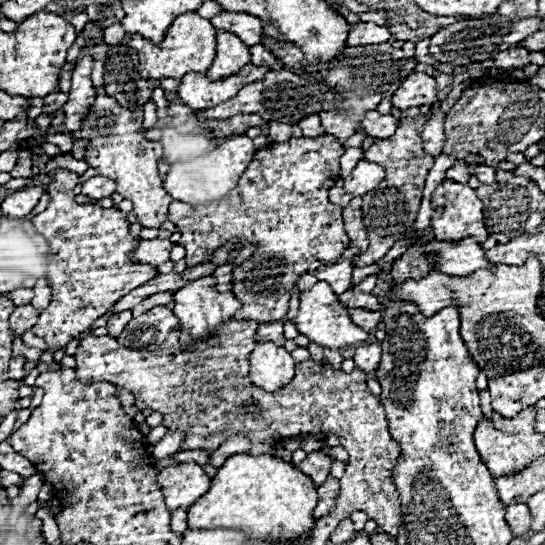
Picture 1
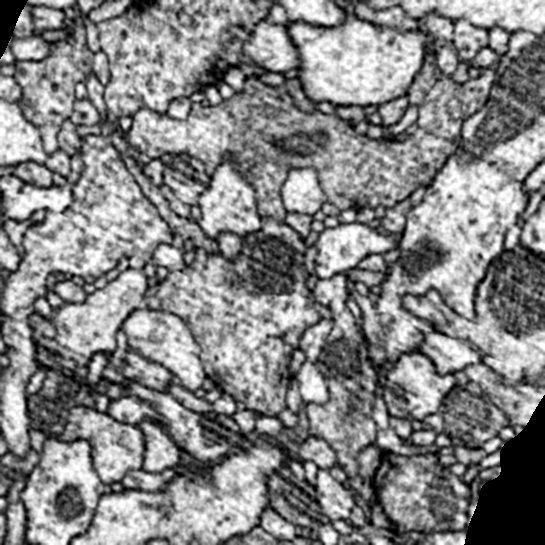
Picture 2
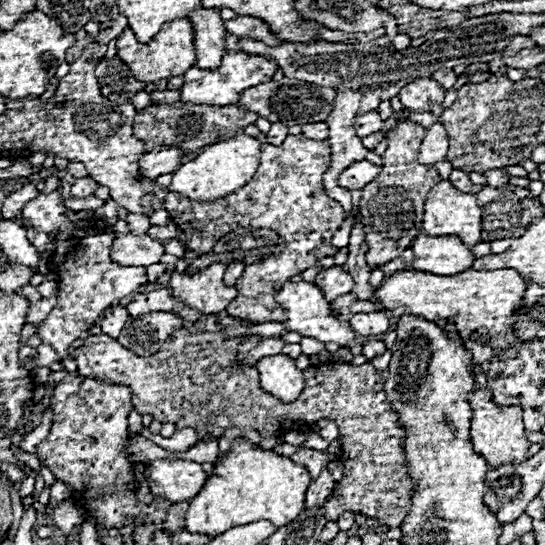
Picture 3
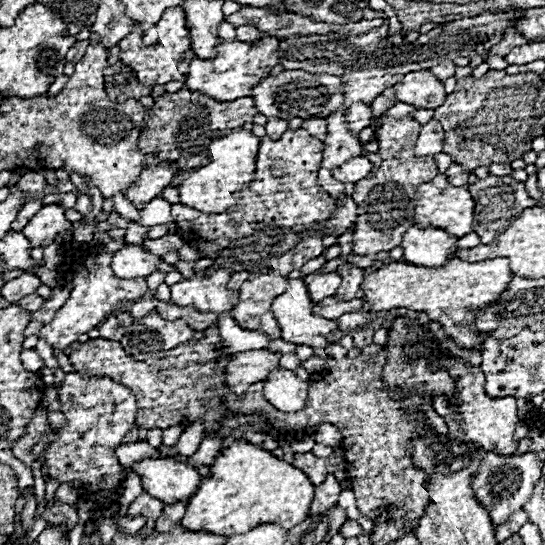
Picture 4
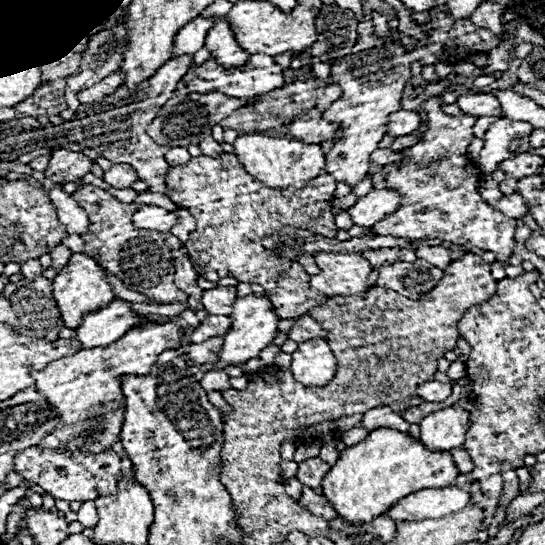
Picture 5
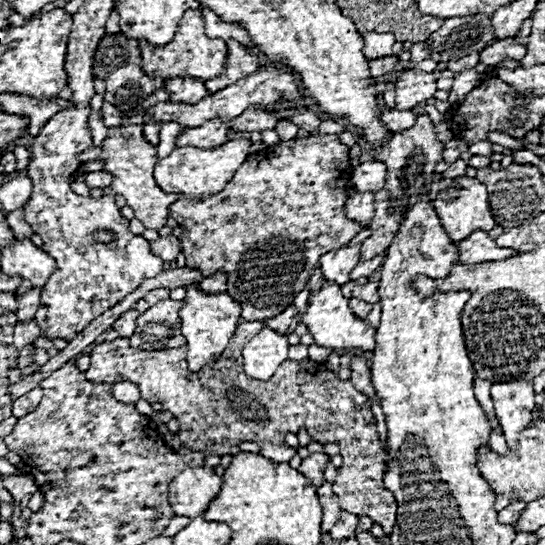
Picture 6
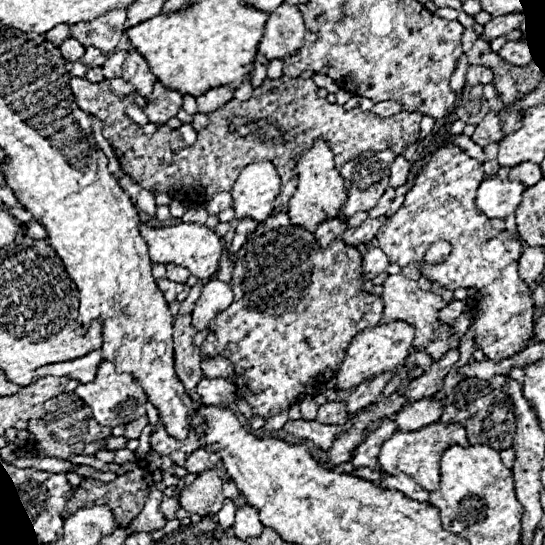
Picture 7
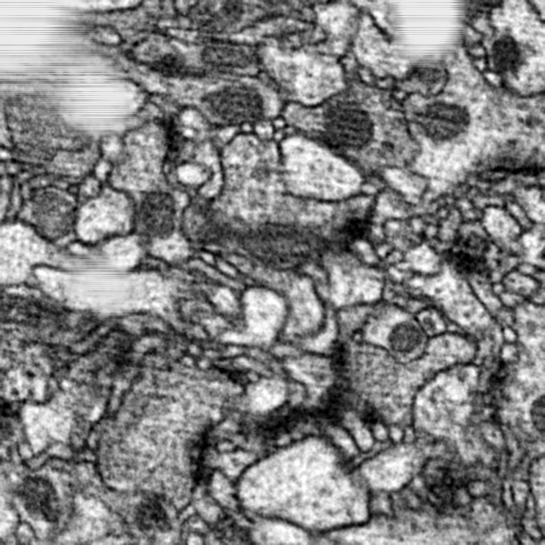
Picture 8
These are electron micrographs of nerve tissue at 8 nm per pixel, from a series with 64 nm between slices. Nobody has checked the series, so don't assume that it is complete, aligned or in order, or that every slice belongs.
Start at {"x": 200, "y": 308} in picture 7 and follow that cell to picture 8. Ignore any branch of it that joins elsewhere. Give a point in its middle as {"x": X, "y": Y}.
{"x": 228, "y": 302}

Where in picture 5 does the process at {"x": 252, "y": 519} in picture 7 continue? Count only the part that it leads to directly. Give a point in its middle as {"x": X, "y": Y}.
{"x": 105, "y": 88}

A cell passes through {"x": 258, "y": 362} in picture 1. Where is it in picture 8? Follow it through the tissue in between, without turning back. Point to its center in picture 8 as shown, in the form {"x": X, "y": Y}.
{"x": 260, "y": 399}

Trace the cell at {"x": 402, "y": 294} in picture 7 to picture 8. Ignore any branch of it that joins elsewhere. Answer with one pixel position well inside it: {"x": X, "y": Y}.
{"x": 474, "y": 126}

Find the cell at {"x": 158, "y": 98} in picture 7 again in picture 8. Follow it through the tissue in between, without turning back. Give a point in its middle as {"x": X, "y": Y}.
{"x": 234, "y": 463}

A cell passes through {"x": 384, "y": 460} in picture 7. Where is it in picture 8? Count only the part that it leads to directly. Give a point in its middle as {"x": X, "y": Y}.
{"x": 385, "y": 58}

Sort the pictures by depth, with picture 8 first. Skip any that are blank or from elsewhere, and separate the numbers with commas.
8, 4, 3, 5, 1, 2, 6, 7

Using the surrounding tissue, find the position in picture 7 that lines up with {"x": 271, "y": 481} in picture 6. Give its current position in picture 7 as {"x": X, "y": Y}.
{"x": 208, "y": 71}

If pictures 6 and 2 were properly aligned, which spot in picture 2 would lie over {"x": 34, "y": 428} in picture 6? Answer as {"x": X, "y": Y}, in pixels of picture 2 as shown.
{"x": 117, "y": 48}

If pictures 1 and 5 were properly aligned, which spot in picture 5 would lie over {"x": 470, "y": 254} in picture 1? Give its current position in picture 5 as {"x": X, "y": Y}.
{"x": 84, "y": 336}

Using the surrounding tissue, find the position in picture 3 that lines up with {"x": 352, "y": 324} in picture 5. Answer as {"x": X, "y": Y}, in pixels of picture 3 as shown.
{"x": 220, "y": 348}

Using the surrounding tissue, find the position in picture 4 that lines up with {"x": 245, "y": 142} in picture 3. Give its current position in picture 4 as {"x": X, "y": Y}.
{"x": 243, "y": 138}

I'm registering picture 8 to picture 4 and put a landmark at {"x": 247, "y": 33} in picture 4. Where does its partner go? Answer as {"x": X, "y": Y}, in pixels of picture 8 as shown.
{"x": 291, "y": 40}

